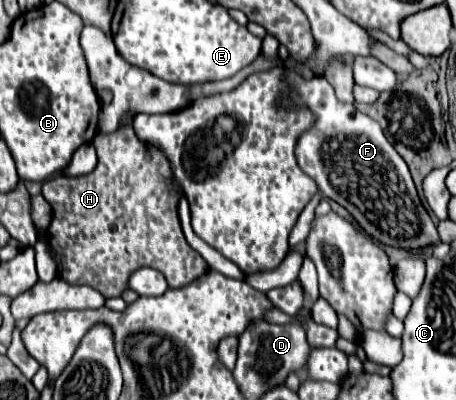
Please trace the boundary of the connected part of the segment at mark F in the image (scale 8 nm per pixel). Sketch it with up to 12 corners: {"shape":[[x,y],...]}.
{"shape":[[324,77],[296,159],[382,245],[440,243],[380,125]]}

